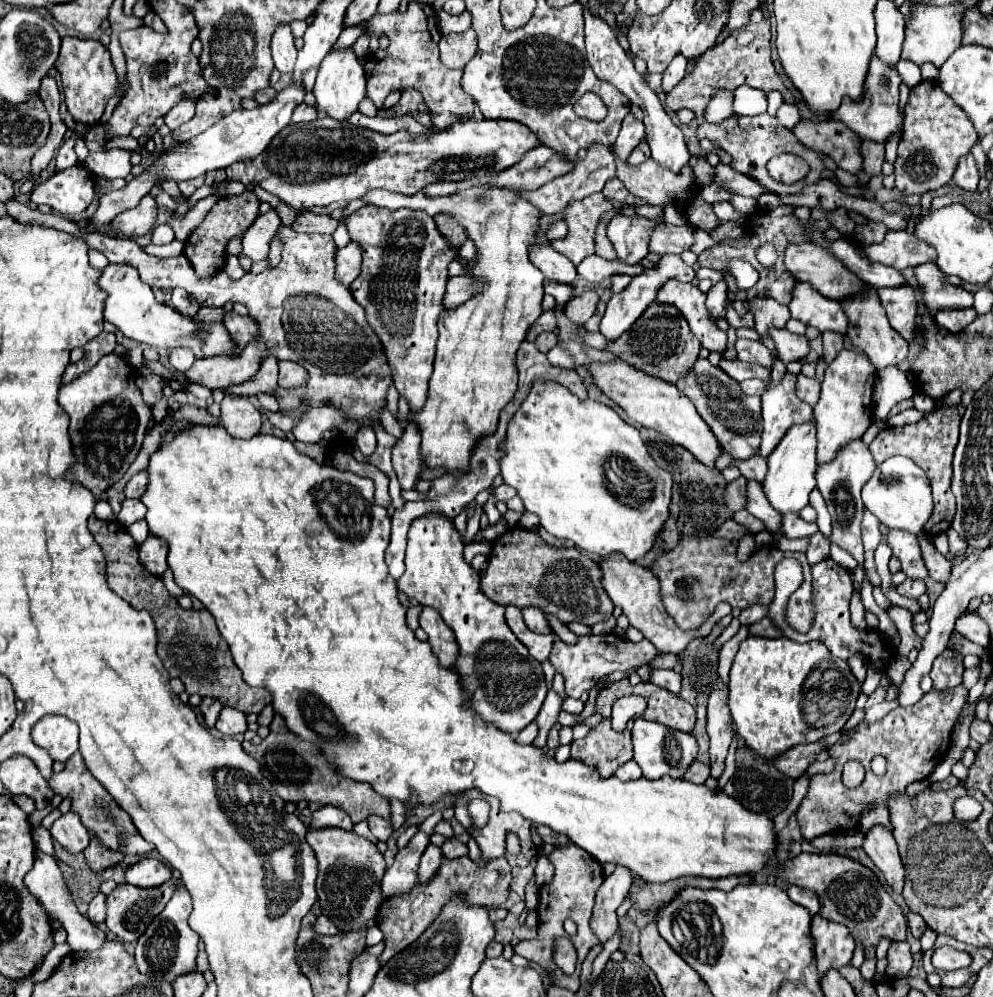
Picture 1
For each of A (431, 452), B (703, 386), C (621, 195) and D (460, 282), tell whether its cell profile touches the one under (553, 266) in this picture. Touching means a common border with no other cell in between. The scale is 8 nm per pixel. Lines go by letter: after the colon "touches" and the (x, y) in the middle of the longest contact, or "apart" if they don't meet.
A: touches (533, 262)
B: apart
C: apart
D: apart

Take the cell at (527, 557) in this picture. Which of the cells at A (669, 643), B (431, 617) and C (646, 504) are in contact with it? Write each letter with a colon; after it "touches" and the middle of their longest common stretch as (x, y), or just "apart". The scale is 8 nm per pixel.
A: touches (603, 586)
B: apart
C: touches (581, 550)

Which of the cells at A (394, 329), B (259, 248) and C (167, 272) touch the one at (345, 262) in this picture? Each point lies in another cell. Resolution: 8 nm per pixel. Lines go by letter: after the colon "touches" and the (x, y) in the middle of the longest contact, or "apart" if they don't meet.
A: touches (361, 260)
B: apart
C: touches (336, 271)

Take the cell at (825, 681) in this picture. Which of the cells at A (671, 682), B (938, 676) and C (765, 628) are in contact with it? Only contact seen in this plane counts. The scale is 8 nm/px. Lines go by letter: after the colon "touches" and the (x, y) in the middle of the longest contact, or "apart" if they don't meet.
A: apart
B: apart
C: touches (765, 637)

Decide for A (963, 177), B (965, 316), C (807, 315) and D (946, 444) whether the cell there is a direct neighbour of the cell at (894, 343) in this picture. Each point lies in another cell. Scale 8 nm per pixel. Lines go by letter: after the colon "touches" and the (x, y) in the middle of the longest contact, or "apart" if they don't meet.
A: apart
B: apart
C: touches (845, 315)
D: apart

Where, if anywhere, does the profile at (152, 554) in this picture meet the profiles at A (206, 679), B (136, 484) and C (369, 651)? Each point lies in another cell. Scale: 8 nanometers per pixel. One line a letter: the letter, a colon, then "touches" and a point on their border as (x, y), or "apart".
A: touches (144, 565)
B: apart
C: touches (167, 547)

